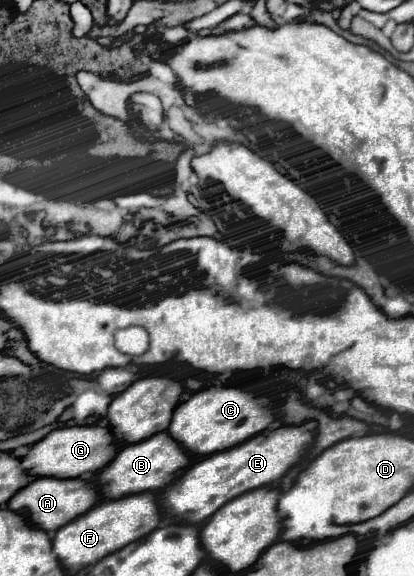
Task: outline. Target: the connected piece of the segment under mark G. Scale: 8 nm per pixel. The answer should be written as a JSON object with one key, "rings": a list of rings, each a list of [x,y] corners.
{"rings":[[[71,426],[57,428],[47,434],[41,442],[37,442],[27,456],[23,456],[25,468],[29,468],[31,476],[57,476],[57,478],[79,478],[89,476],[105,468],[113,456],[117,456],[119,448],[115,444],[115,436],[107,426]]]}

